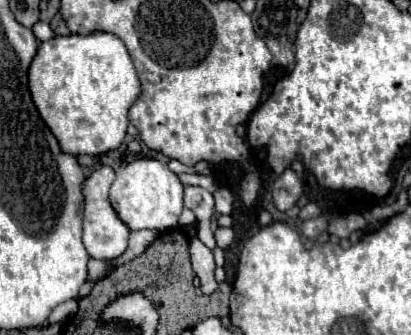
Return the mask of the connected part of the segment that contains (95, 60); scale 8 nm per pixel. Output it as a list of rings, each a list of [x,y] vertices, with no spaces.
[[[93,31],[89,35],[57,35],[39,45],[37,57],[29,69],[29,89],[39,115],[51,129],[51,133],[59,139],[59,147],[71,155],[103,155],[107,151],[117,149],[129,127],[129,107],[141,93],[141,83],[133,61],[127,53],[125,43],[107,31]]]

